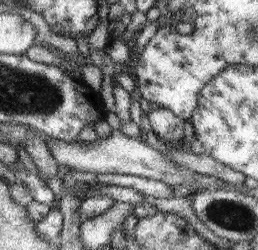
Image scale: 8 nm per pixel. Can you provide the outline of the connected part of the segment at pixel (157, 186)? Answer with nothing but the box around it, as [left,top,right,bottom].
[96,173,173,199]

